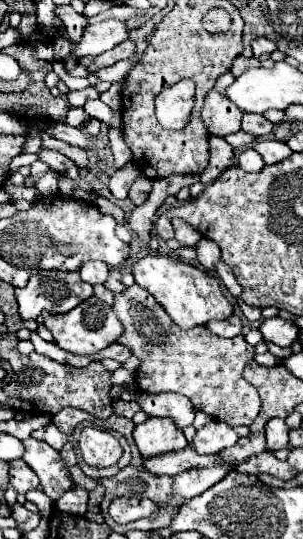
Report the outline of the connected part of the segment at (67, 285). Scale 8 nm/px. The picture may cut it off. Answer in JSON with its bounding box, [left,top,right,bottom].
[16,270,92,320]

